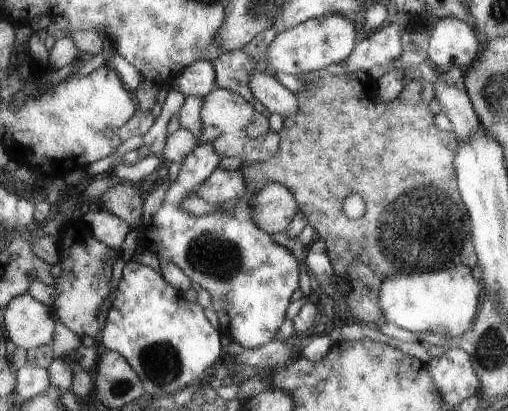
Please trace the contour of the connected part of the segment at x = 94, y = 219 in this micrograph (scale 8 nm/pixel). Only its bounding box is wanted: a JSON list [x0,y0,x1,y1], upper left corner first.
[83,207,133,251]

